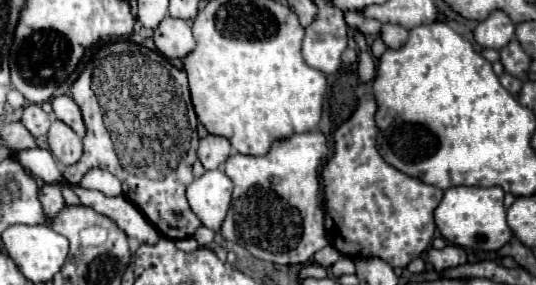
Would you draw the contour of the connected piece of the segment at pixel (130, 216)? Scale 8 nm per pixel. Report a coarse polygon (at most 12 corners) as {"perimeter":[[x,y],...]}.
{"perimeter":[[71,189],[85,207],[113,219],[127,237],[149,245],[161,235],[125,197]]}

